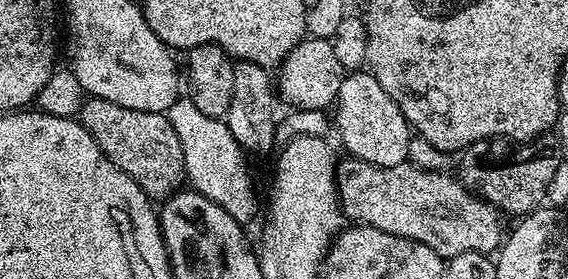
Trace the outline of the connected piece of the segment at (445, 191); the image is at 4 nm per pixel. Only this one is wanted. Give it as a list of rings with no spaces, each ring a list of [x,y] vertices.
[[[345,156],[336,167],[336,196],[340,198],[340,212],[349,222],[369,225],[378,231],[414,239],[426,243],[438,256],[445,259],[457,257],[463,253],[495,254],[506,237],[505,218],[495,205],[483,201],[471,193],[459,176],[445,171],[439,173],[430,169],[419,169],[411,163],[398,166],[375,166],[354,156]]]

